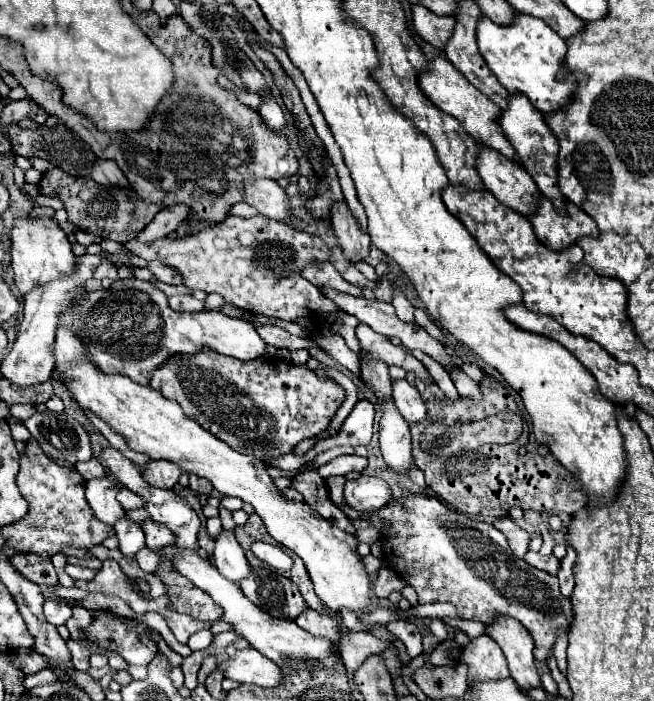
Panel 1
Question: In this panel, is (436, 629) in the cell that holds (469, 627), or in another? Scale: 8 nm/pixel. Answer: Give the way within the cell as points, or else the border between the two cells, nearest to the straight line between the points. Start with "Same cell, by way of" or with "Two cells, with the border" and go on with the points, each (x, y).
Two cells, with the border (441, 619), (444, 621), (444, 623), (450, 625), (450, 627), (457, 630)

